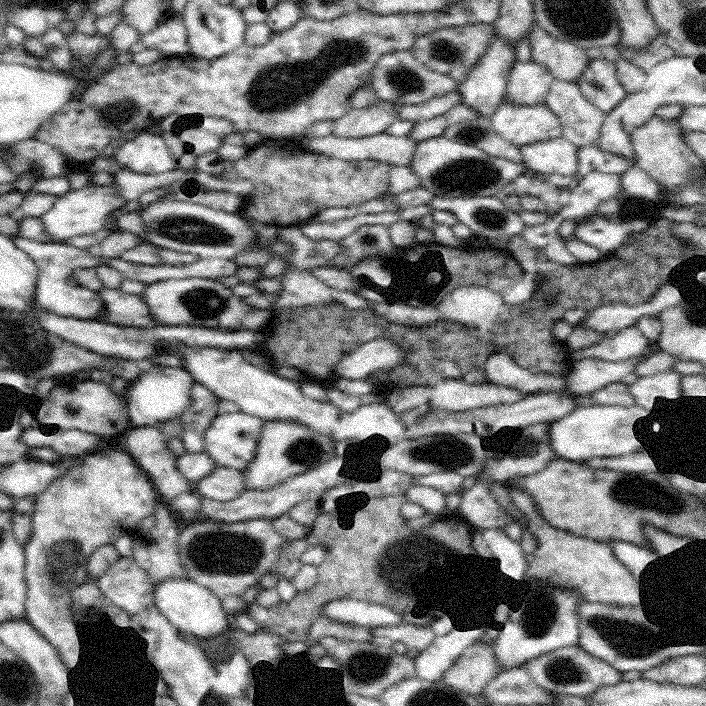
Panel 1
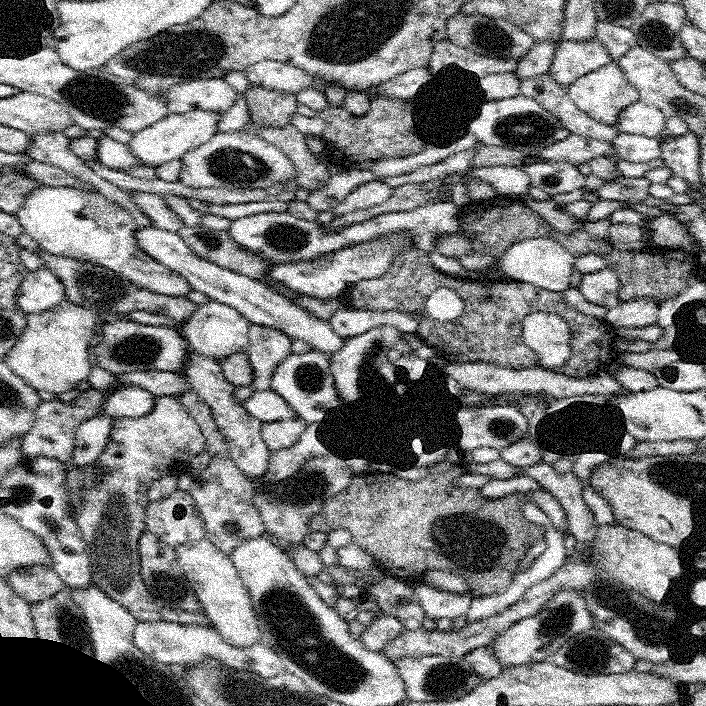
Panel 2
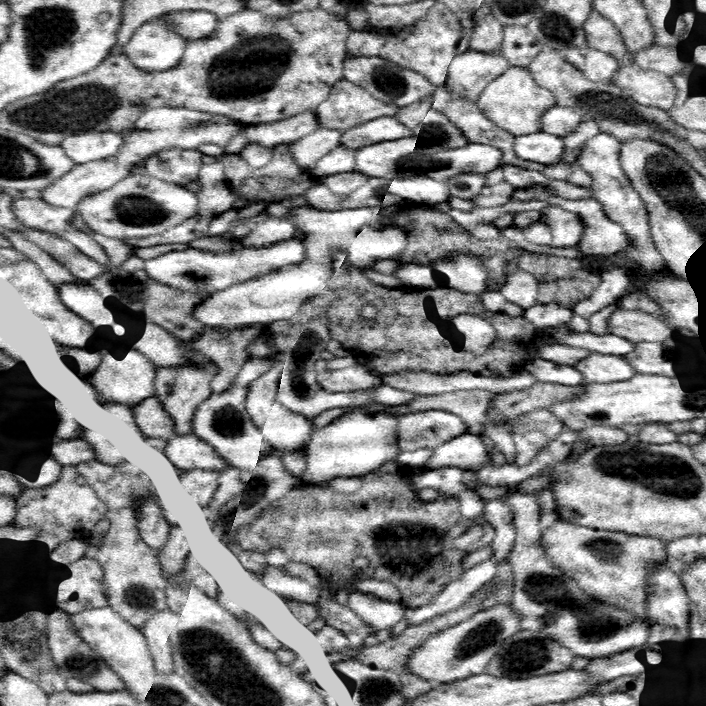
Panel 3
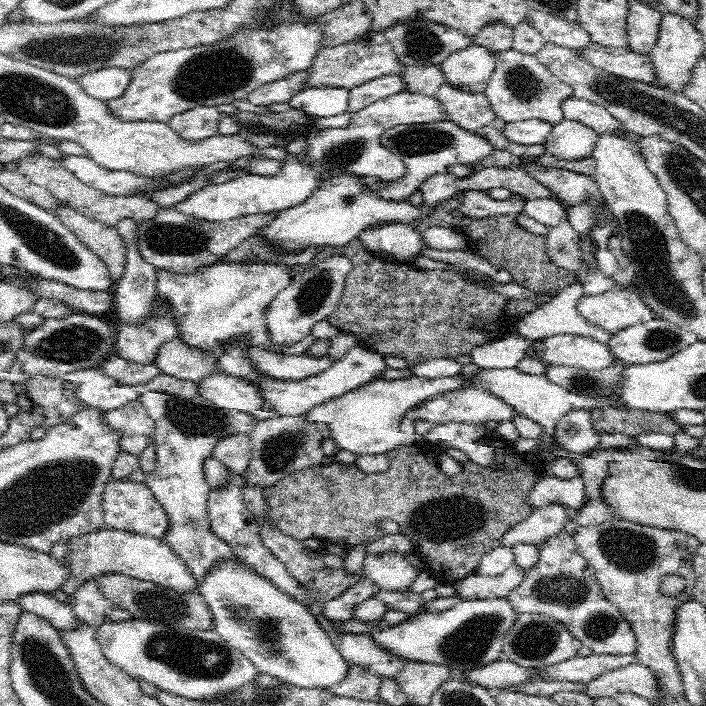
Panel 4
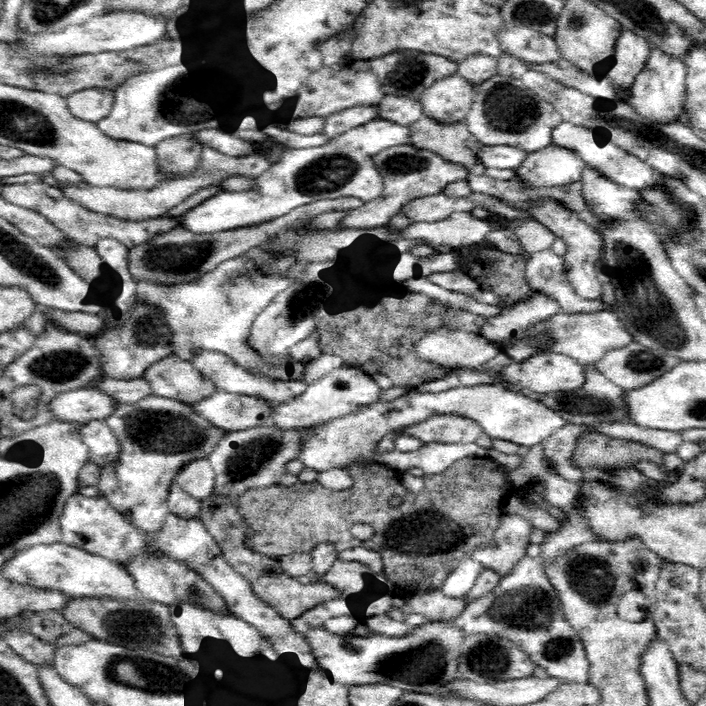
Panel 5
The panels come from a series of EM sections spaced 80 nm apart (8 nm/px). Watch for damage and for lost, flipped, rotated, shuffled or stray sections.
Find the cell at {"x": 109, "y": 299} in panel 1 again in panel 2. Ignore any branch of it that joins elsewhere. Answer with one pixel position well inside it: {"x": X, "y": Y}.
{"x": 217, "y": 246}

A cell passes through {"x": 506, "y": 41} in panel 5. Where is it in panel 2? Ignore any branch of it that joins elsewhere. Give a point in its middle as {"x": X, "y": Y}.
{"x": 692, "y": 74}

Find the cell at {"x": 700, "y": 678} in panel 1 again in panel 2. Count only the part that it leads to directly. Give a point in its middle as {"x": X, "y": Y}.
{"x": 700, "y": 668}

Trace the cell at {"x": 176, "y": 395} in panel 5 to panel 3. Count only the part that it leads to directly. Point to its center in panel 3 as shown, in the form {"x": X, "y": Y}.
{"x": 153, "y": 421}

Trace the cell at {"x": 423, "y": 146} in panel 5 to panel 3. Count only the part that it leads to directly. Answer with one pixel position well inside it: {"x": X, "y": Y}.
{"x": 467, "y": 114}

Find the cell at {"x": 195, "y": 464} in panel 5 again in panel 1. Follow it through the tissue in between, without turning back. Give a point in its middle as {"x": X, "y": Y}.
{"x": 223, "y": 484}

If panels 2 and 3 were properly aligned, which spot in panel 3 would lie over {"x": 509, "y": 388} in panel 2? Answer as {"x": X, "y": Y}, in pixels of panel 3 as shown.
{"x": 438, "y": 389}

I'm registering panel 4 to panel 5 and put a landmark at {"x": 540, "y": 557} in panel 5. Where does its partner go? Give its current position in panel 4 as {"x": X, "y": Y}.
{"x": 582, "y": 539}

